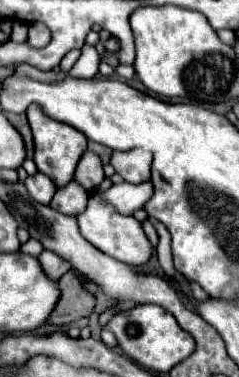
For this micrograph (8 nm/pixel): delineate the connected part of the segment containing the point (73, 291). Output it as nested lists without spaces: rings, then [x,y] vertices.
[[[74,270],[66,272],[58,280],[58,288],[60,288],[60,298],[48,318],[48,324],[64,326],[64,324],[72,324],[80,318],[90,316],[90,312],[94,308],[94,296],[90,296],[82,288],[82,280],[80,280],[78,272],[74,272]]]

